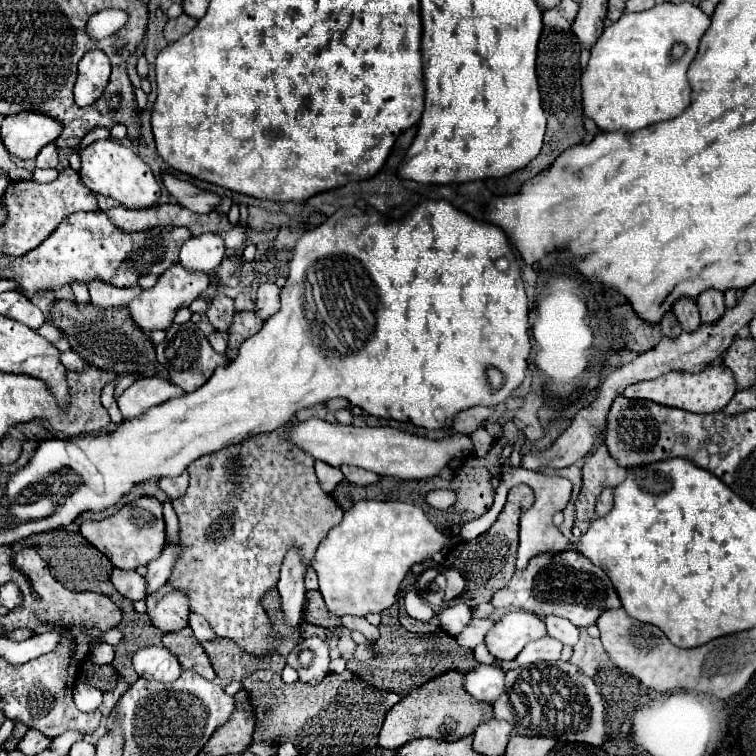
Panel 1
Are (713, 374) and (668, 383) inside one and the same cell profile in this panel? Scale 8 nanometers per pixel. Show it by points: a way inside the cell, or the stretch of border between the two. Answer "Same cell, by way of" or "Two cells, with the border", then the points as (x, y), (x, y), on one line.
Same cell, by way of (707, 382), (689, 396)

